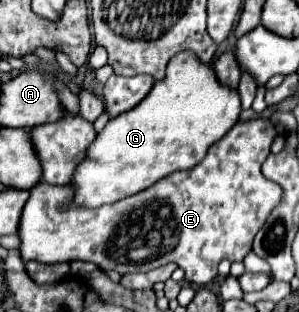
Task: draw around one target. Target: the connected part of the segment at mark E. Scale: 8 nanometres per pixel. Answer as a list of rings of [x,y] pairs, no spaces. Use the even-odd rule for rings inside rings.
[[[269,119],[237,123],[235,127],[229,129],[225,137],[221,137],[217,143],[213,143],[213,147],[209,147],[205,159],[193,169],[175,171],[163,177],[157,185],[151,185],[141,193],[135,193],[117,203],[103,205],[97,209],[75,207],[73,203],[65,207],[73,193],[69,185],[57,187],[57,185],[37,183],[31,189],[31,197],[23,207],[21,221],[17,227],[17,237],[21,239],[19,245],[21,259],[45,263],[45,265],[91,261],[105,273],[117,271],[121,275],[139,273],[139,271],[145,273],[173,261],[185,271],[187,281],[199,285],[209,283],[215,277],[221,259],[243,261],[243,257],[251,251],[253,237],[265,223],[273,205],[279,205],[281,187],[269,181],[261,173],[261,165],[269,155],[273,137],[275,137],[275,127],[271,125]],[[61,205],[65,207],[65,211],[59,209]]]

